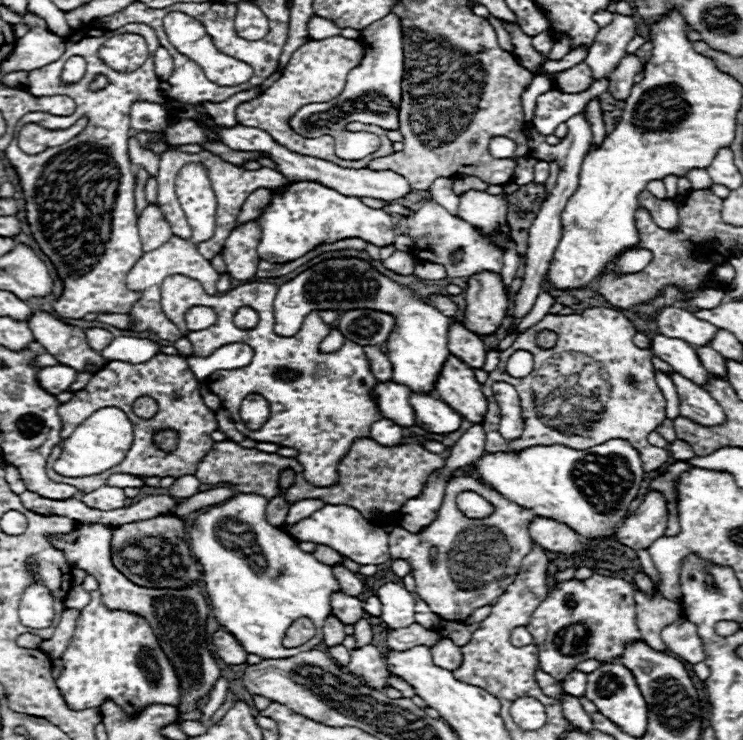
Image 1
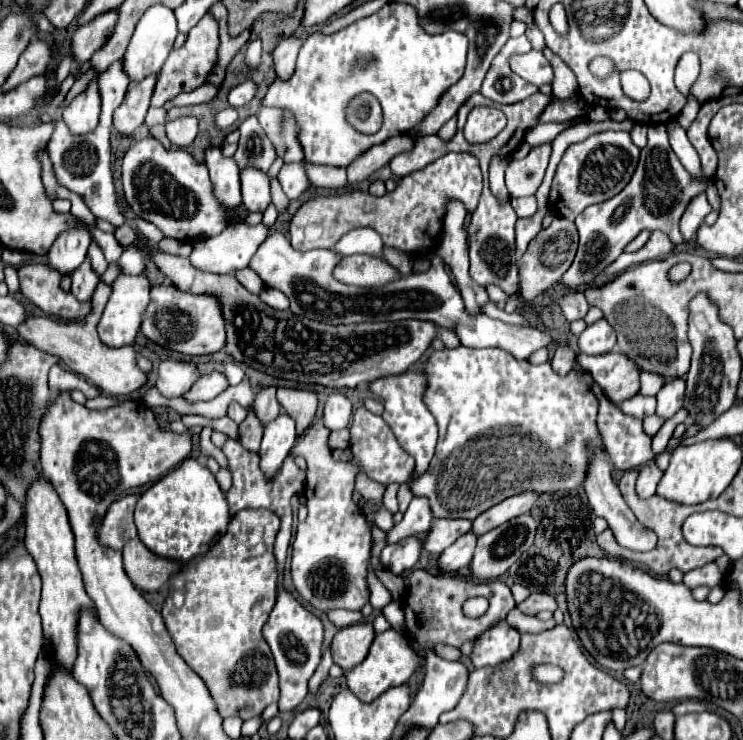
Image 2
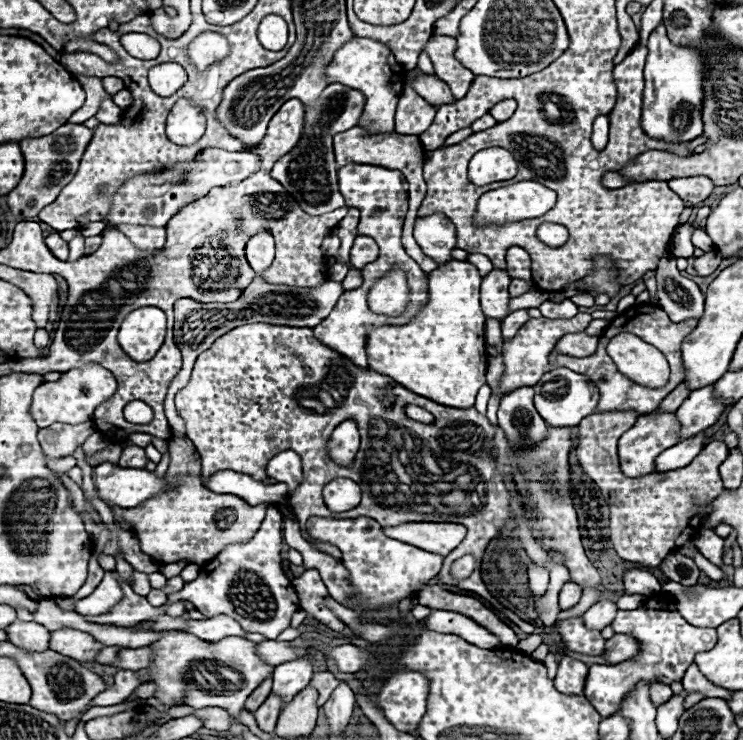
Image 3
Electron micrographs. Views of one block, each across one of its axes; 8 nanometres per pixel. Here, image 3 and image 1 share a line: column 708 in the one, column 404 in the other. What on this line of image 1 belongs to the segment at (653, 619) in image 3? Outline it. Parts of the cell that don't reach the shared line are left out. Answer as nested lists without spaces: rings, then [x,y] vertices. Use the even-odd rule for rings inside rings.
[[[412,624],[410,628],[398,628],[398,630],[392,630],[386,638],[386,644],[392,648],[392,650],[406,650],[406,648],[412,648],[416,644],[422,644],[422,646],[432,646],[436,640],[440,638],[438,632],[428,632],[424,630],[422,626],[418,624]]]

